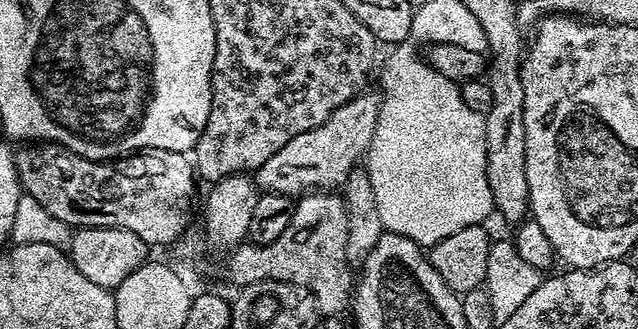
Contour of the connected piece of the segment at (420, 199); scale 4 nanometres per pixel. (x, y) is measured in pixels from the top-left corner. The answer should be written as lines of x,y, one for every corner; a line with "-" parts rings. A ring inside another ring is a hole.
405,41
393,46
389,51
392,52
385,57
384,68
380,71
378,123
374,129
374,137
368,146
366,170
370,177
370,185
374,189
374,201
378,205
378,217
382,221
385,232
401,235
414,241
420,247
430,249
438,241
450,237
450,233
458,233
458,229
481,226
485,222
483,219
488,214
490,216
493,214
492,190
490,189
490,181
486,181
486,121
484,116
471,111
466,106
466,101
462,101
458,84
442,77
439,71
425,62
422,55
416,52
416,47
412,41

